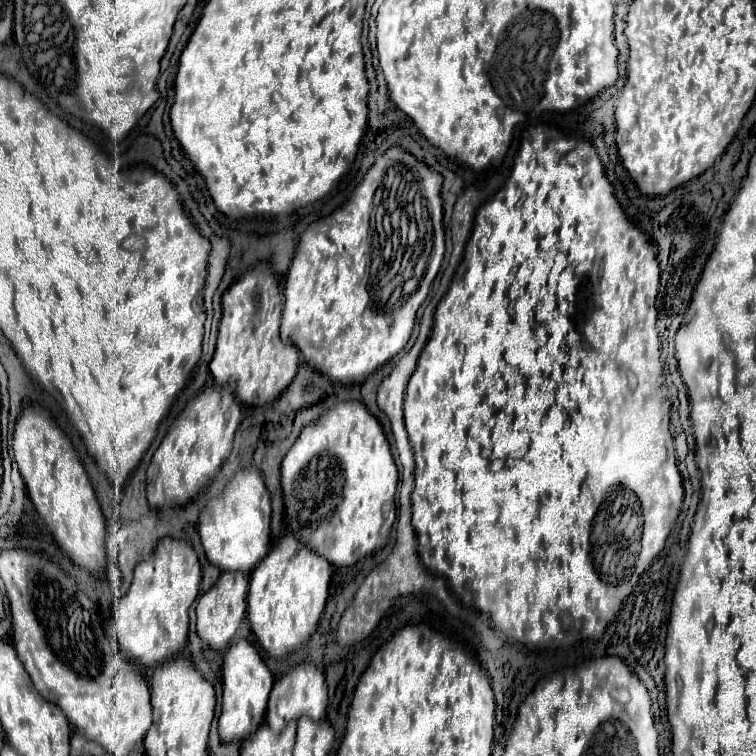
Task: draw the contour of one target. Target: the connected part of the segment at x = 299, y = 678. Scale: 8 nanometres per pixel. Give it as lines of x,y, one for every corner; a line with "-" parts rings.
300,663
296,669
288,671
284,677
276,679
270,701
268,701
268,713
266,723
274,733
280,733
290,721
298,721
300,717
310,717
314,721
326,719
326,705
328,705
328,689
326,679
320,669
316,669
310,663

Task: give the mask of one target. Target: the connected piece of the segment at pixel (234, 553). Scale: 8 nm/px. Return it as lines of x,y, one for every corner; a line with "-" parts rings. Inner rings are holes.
238,471
226,485
224,493
210,501
202,511
198,531
206,557
212,565
222,571
240,571
250,575
270,549
270,495
260,471

